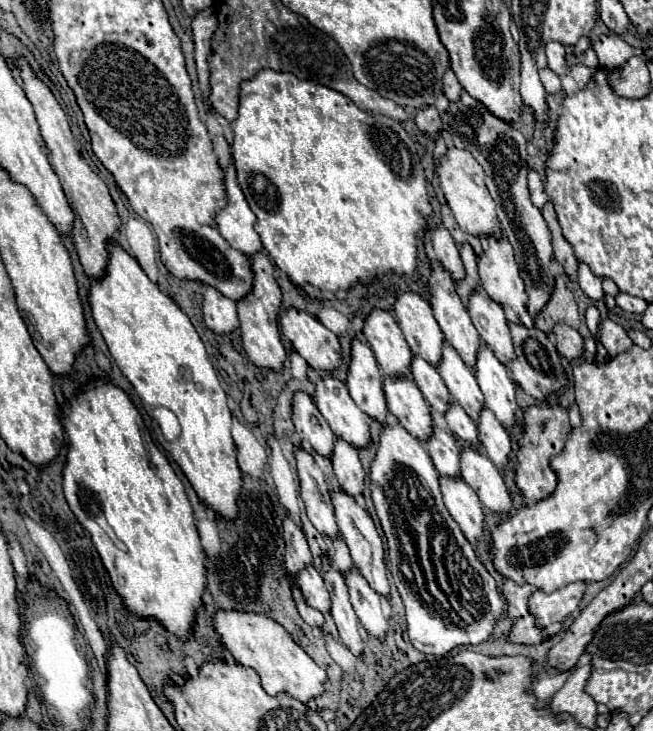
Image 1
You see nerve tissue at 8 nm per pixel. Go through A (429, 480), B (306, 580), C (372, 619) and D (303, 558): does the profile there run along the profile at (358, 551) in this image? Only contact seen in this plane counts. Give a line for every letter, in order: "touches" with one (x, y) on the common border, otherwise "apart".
A: touches (387, 564)
B: apart
C: touches (368, 581)
D: apart

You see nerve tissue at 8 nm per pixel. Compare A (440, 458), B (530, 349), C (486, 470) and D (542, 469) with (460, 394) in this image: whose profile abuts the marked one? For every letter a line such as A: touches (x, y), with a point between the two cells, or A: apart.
A: apart
B: apart
C: apart
D: apart

